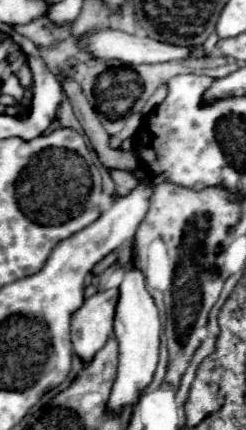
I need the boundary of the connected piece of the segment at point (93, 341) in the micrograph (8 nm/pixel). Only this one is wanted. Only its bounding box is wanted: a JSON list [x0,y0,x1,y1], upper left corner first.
[71,289,119,363]

